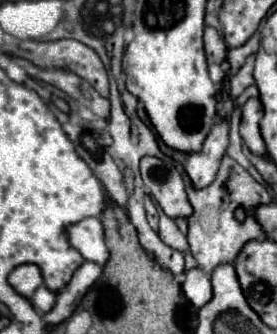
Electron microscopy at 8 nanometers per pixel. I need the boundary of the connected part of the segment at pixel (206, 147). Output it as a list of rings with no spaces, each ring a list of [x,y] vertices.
[[[219,119],[213,125],[211,133],[207,135],[201,151],[191,153],[185,163],[185,171],[193,179],[195,187],[207,187],[215,179],[219,161],[227,151],[227,143],[229,143],[229,119]]]

